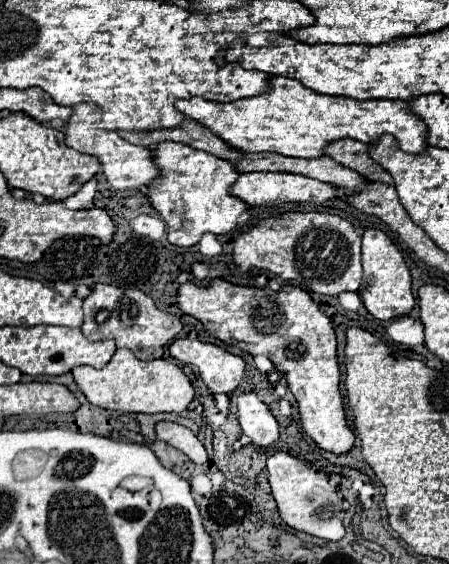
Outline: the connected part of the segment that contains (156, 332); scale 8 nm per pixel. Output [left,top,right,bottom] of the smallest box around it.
[81,284,183,360]

